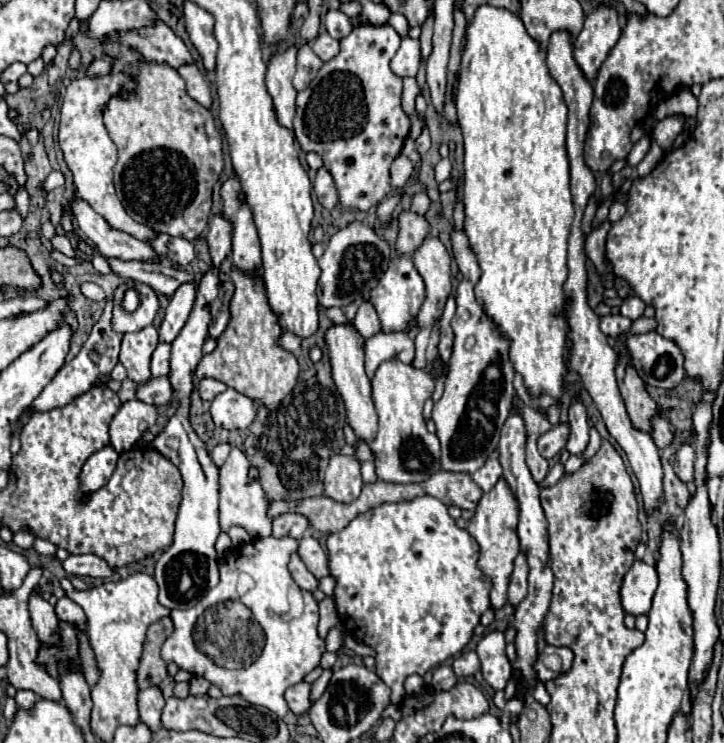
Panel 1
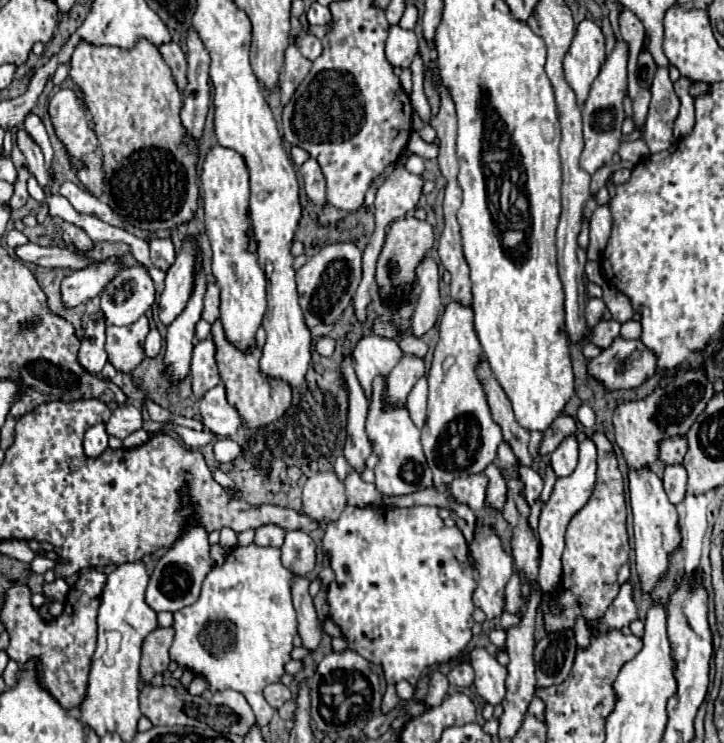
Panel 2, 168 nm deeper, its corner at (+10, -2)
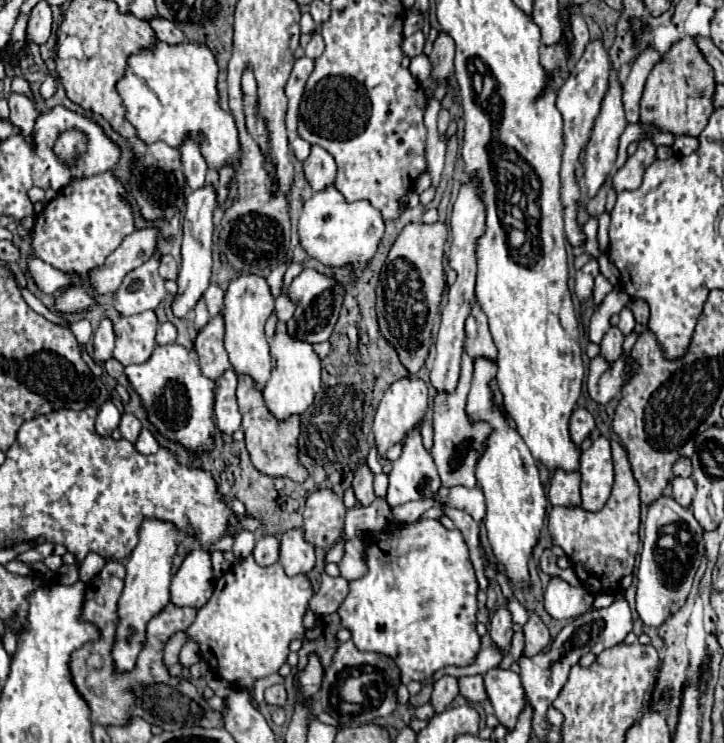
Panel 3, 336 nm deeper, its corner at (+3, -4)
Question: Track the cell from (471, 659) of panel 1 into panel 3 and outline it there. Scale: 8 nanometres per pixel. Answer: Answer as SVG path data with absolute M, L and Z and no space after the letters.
M474 675L474 677L460 677L460 695L468 701L474 703L482 703L488 699L486 689L484 689L484 679L482 675Z

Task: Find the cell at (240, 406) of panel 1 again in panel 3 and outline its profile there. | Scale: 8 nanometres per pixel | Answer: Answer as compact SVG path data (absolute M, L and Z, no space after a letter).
M232 369L224 371L222 377L218 379L214 413L216 413L216 425L224 435L232 435L234 431L238 431L242 421L236 403L236 385L238 385L238 377Z

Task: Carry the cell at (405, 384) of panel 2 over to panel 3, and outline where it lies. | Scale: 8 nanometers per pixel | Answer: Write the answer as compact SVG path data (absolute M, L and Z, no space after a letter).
M410 375L408 379L400 379L390 385L390 389L384 393L384 399L380 401L380 407L376 411L372 433L374 433L374 445L378 449L378 463L382 465L382 471L388 475L392 469L392 461L384 457L384 453L394 445L404 441L404 437L418 427L418 423L424 419L428 411L428 387L424 381L420 381L416 375Z

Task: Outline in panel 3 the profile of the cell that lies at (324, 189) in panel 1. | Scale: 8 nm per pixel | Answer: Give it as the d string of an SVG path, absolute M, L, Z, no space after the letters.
M312 145L312 151L304 161L304 175L314 191L332 185L336 179L334 157L326 149L320 149L320 145Z

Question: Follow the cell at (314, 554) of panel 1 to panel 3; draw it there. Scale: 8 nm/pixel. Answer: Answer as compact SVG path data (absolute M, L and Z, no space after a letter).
M290 529L280 535L280 559L278 561L282 563L284 573L290 577L308 573L314 567L316 563L314 545L310 545L304 539L302 529Z

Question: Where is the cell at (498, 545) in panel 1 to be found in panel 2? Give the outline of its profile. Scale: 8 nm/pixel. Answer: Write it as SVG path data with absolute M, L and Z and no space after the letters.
M477 523L473 539L469 543L469 553L471 553L473 561L475 561L475 571L479 573L477 589L473 593L473 603L475 603L475 607L483 609L483 613L487 615L487 619L499 617L503 613L503 589L505 589L509 577L513 575L513 559L505 551L505 547L503 547L497 531L493 531L485 523Z

